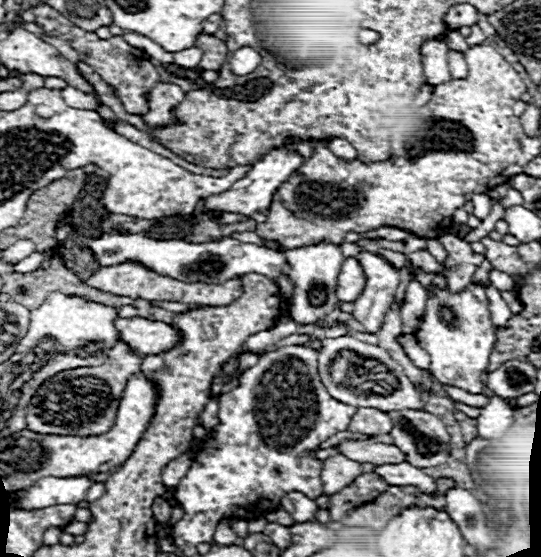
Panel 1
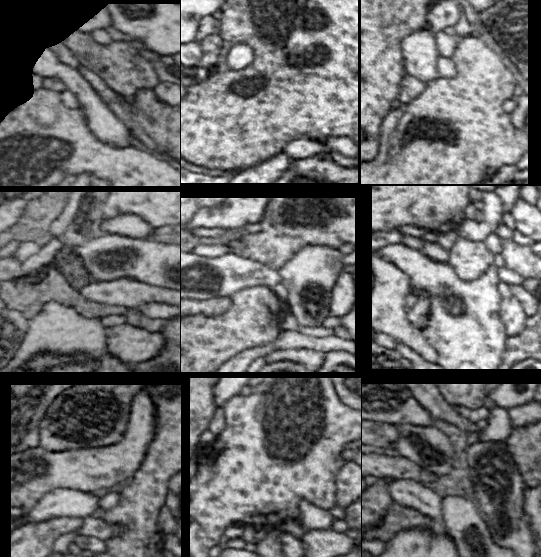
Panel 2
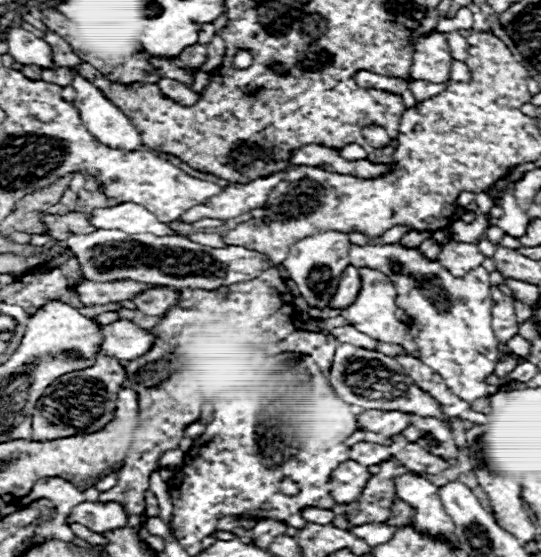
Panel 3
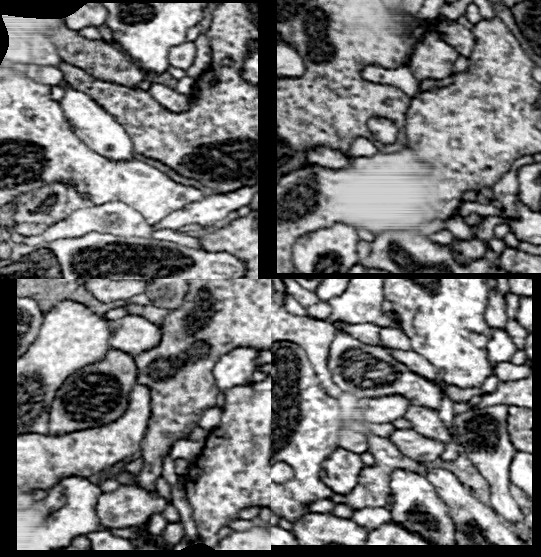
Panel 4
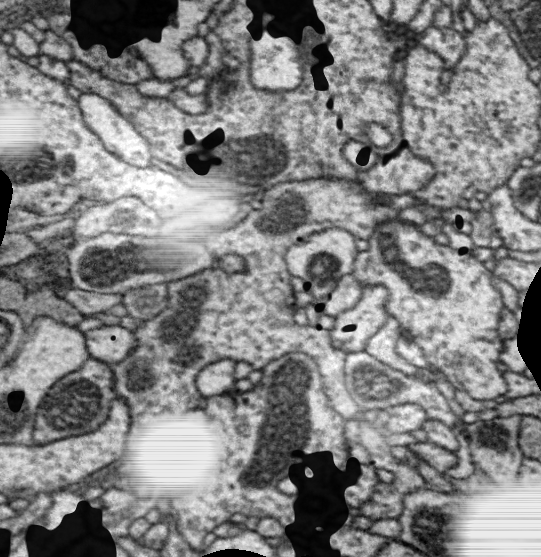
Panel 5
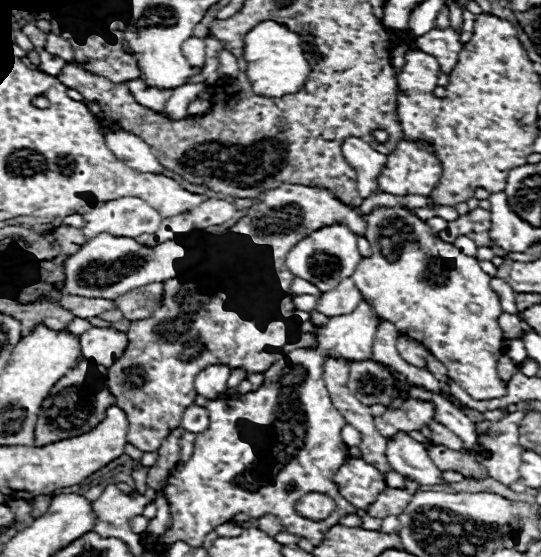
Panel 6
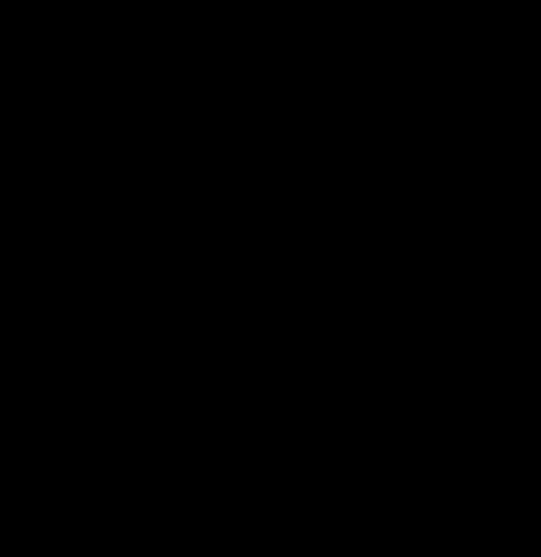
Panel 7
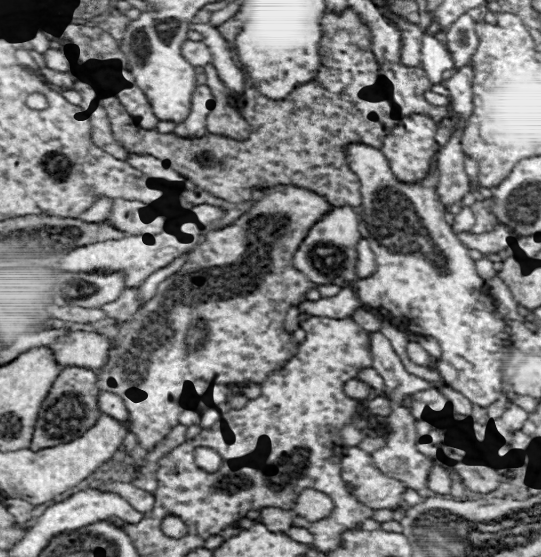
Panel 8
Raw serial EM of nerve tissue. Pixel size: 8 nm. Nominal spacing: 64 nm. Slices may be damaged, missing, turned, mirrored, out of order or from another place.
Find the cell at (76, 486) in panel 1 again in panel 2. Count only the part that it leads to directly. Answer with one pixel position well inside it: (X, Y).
(61, 503)

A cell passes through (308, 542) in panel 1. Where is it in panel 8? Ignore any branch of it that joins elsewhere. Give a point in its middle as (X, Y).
(364, 551)

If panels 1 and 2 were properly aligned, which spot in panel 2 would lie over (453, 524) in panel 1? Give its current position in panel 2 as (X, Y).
(454, 536)

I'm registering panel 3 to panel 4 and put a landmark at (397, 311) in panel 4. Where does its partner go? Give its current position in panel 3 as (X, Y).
(407, 323)

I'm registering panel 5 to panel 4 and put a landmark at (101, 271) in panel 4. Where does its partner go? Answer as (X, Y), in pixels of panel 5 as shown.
(114, 269)

